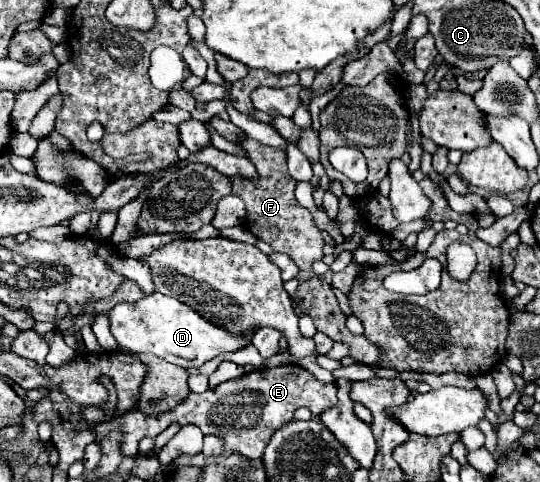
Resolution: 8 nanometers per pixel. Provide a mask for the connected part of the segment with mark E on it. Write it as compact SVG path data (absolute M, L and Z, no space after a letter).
M287 363L279 367L269 367L269 369L255 369L251 373L241 375L239 379L231 379L231 381L221 383L215 389L207 389L205 393L189 393L187 399L179 403L179 407L175 407L173 411L157 419L147 417L139 411L129 411L121 415L117 421L111 419L111 421L95 425L93 431L95 431L95 443L101 443L105 435L109 435L115 429L123 431L123 443L119 449L123 451L125 457L131 457L139 451L137 445L143 437L157 437L171 423L181 423L181 425L193 423L203 433L213 433L213 435L223 437L225 441L223 455L241 453L249 459L255 459L263 455L271 435L293 419L295 409L307 407L311 409L313 417L319 417L323 411L327 411L327 407L335 405L335 399L337 399L335 385L325 385L317 381L315 375L311 375L307 369L295 363Z

